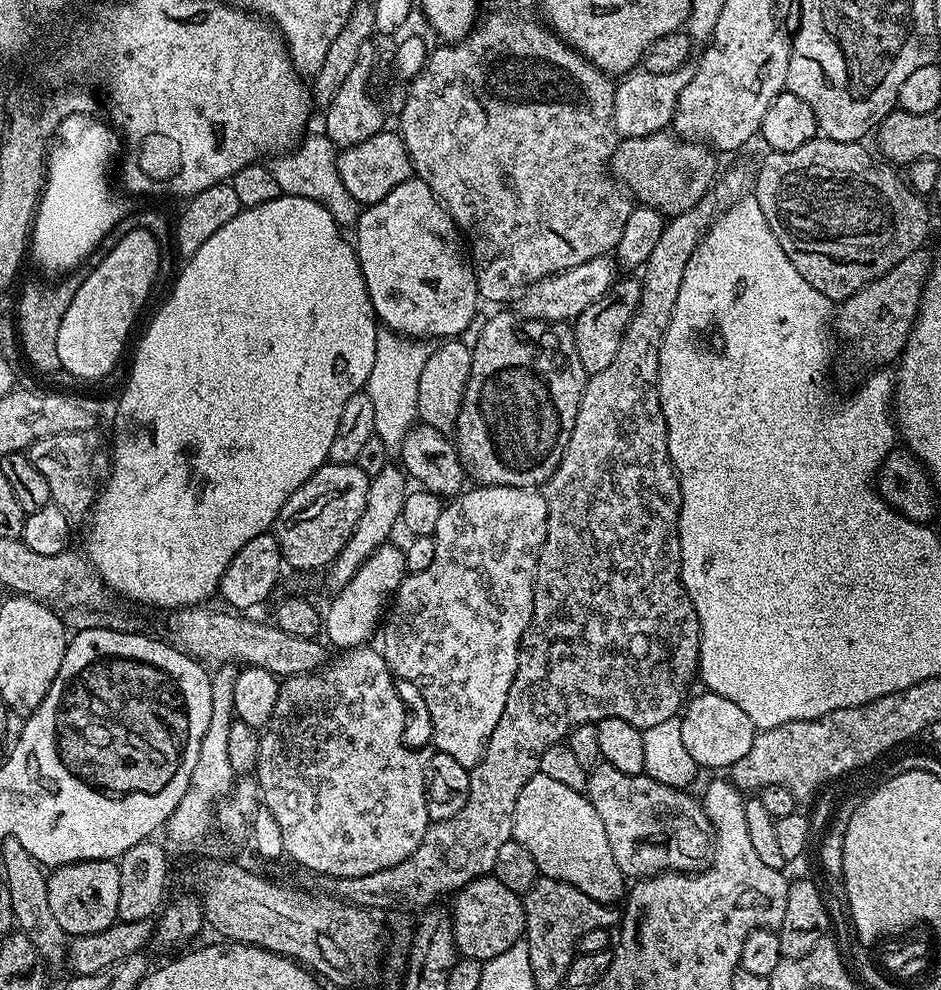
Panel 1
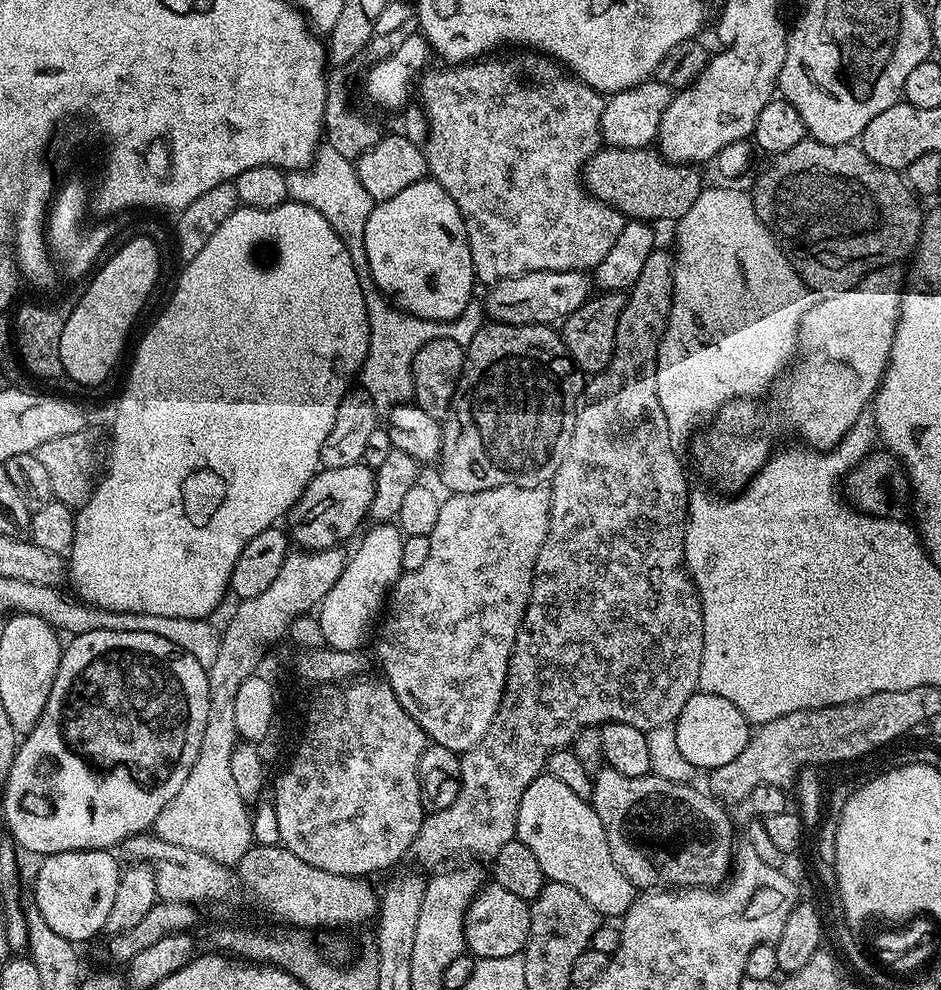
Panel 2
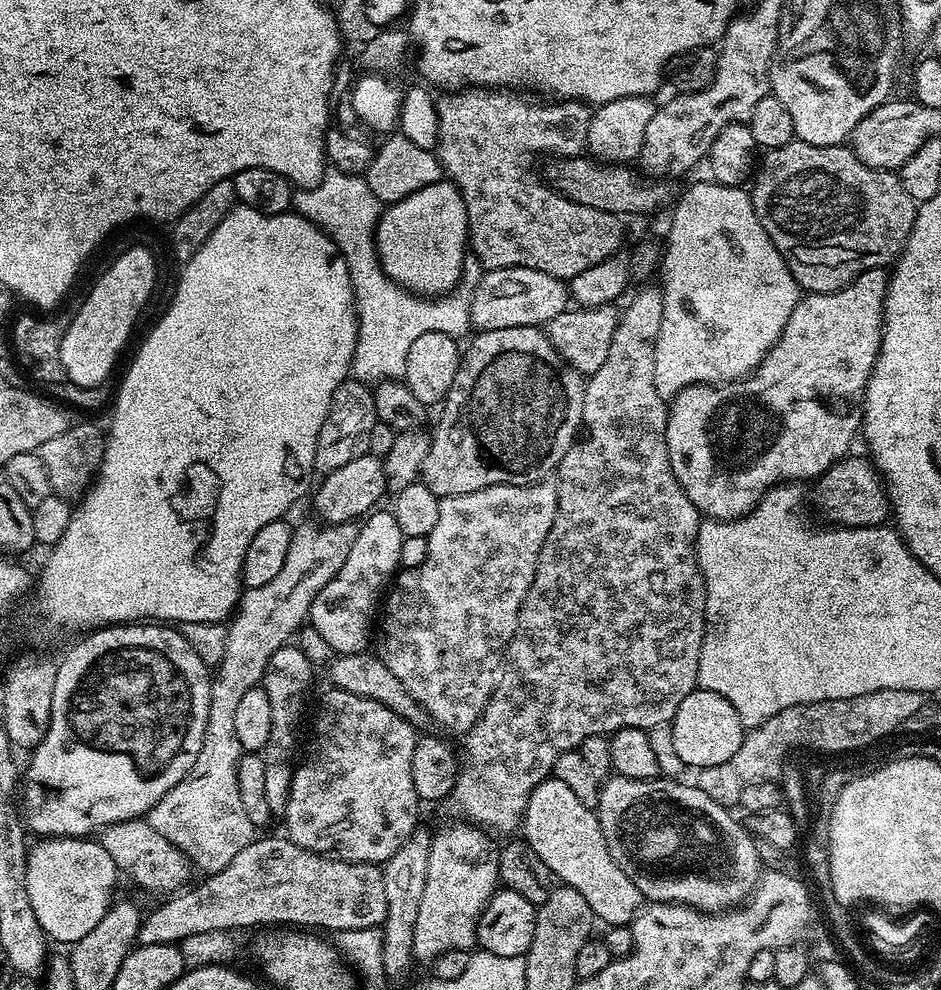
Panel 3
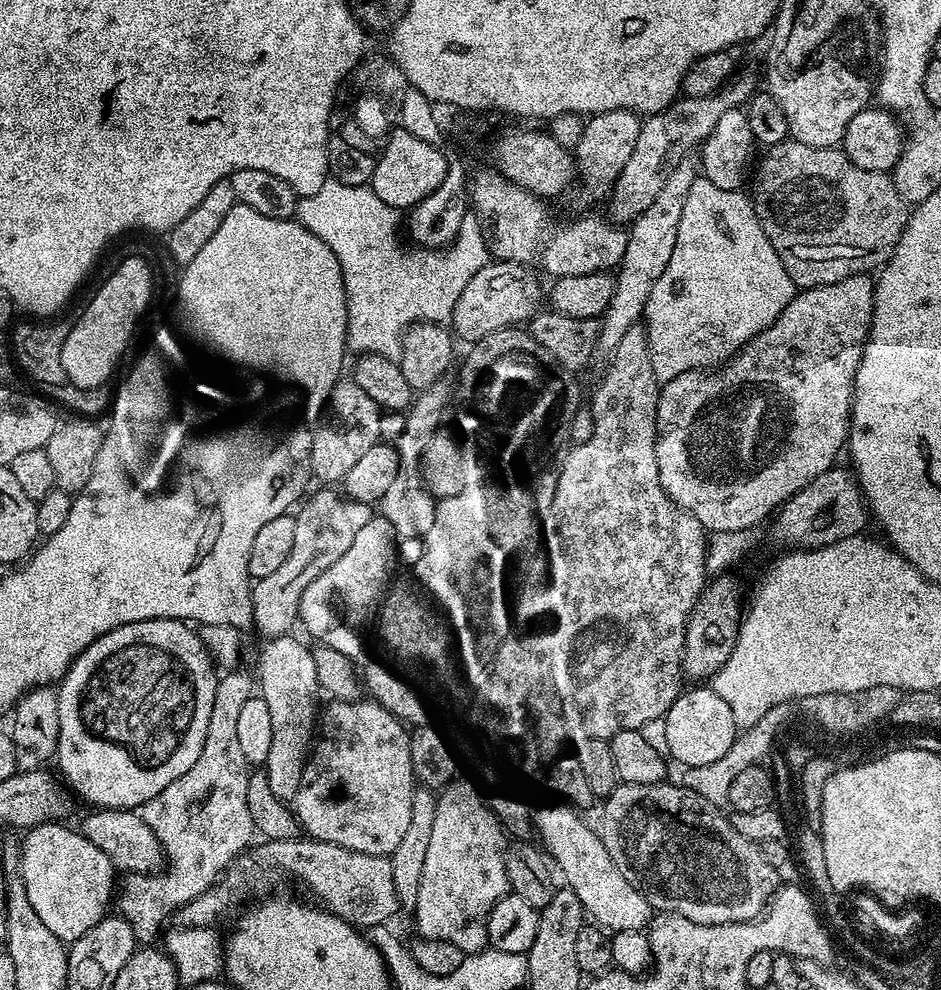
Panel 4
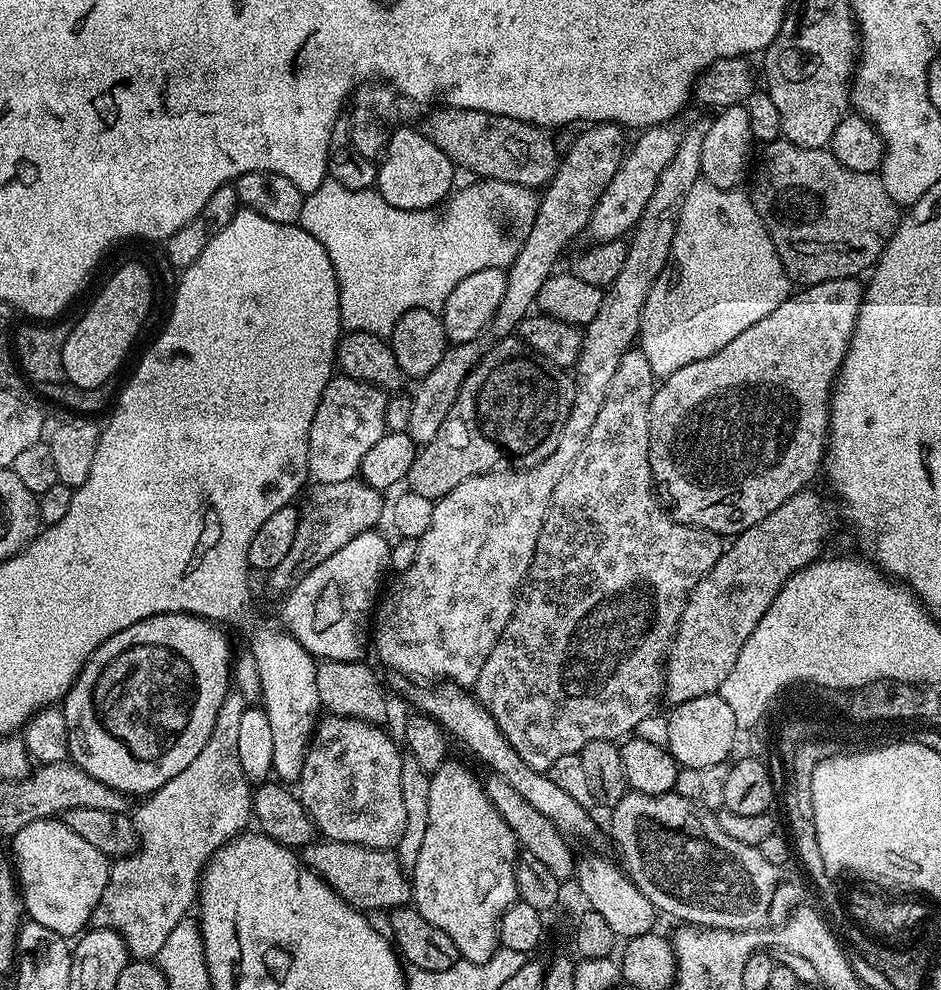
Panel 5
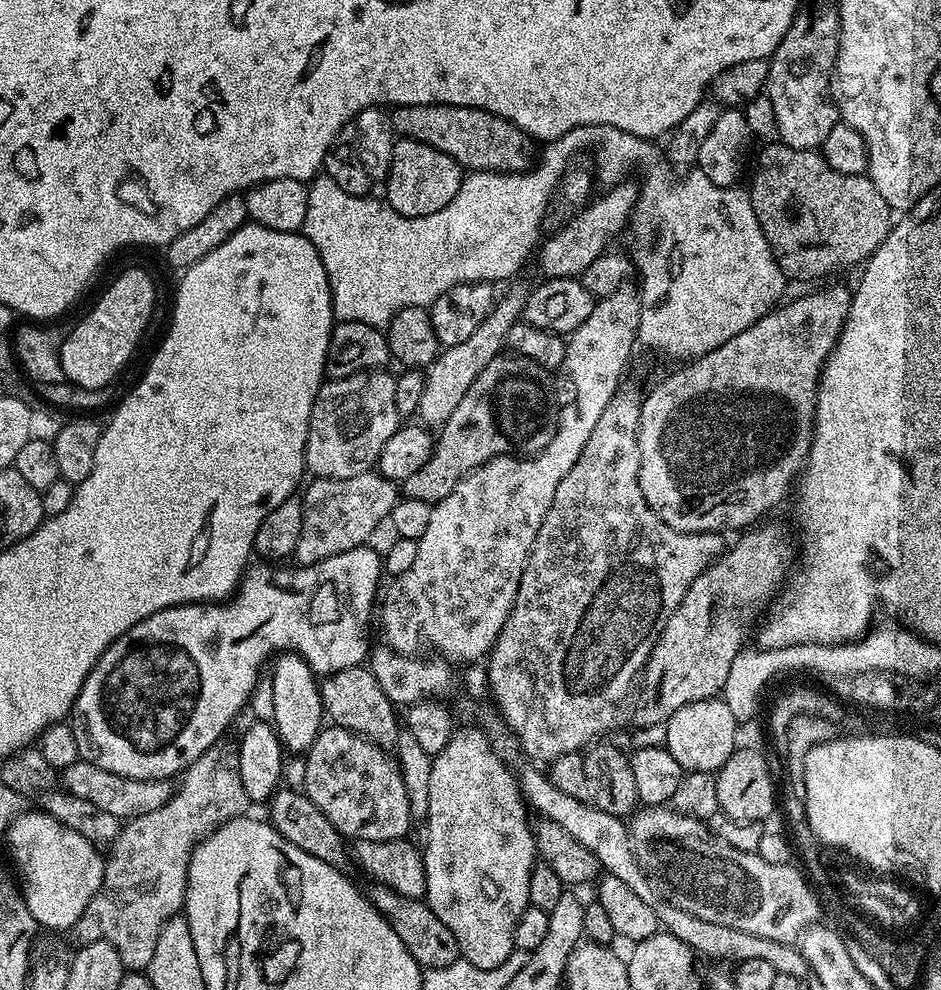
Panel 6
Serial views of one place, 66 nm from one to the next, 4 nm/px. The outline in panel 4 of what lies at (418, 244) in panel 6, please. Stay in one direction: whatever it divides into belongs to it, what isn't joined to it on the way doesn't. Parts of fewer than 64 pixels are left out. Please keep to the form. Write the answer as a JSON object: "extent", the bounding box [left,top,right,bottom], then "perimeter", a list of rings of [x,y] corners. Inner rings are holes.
{"extent":[295,178,490,361],"perimeter":[[[330,178],[322,186],[322,190],[318,190],[318,194],[299,197],[296,206],[295,219],[306,230],[310,230],[310,234],[322,238],[322,242],[326,242],[326,246],[330,246],[330,250],[334,250],[334,258],[338,258],[338,266],[342,266],[342,282],[344,283],[344,289],[346,290],[346,318],[348,319],[347,351],[352,354],[369,352],[375,356],[385,356],[391,360],[399,361],[400,337],[404,335],[404,331],[408,329],[408,326],[421,322],[444,324],[445,322],[451,321],[452,311],[458,302],[460,292],[466,290],[466,282],[470,282],[470,278],[474,278],[474,274],[478,274],[478,270],[482,270],[482,266],[486,266],[490,262],[488,242],[483,227],[479,219],[472,214],[464,217],[458,234],[452,239],[451,244],[445,247],[425,248],[423,246],[411,246],[412,248],[403,248],[403,246],[400,245],[399,238],[396,237],[399,232],[402,232],[401,213],[397,211],[397,209],[386,206],[386,202],[382,202],[382,198],[378,198],[378,194],[374,194],[374,190],[370,186],[346,186],[342,182]]]}

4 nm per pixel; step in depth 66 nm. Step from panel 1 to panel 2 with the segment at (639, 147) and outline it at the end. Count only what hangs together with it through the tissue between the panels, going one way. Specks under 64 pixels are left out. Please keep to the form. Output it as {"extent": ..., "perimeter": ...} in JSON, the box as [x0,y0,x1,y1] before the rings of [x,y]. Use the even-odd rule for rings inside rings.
{"extent":[584,147,702,222],"perimeter":[[[601,147],[584,164],[584,187],[594,198],[614,206],[626,218],[633,220],[672,220],[678,222],[694,206],[702,187],[701,169],[687,164],[675,164],[659,151],[647,148]]]}

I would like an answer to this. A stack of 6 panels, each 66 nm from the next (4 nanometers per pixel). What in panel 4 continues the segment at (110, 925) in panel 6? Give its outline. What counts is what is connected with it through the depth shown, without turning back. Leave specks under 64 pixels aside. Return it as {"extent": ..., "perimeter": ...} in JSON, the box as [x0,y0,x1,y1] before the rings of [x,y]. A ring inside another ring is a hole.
{"extent":[114,671,254,946],"perimeter":[[[225,671],[217,679],[206,742],[202,742],[202,754],[198,754],[194,766],[138,809],[142,822],[154,830],[162,846],[166,870],[125,875],[121,884],[119,881],[114,908],[116,904],[115,911],[130,922],[134,938],[144,946],[151,945],[155,941],[152,939],[165,931],[164,923],[169,923],[186,902],[194,902],[198,894],[216,883],[233,860],[253,843],[254,829],[246,807],[250,766],[240,749],[238,718],[242,705],[250,702],[254,694],[254,680],[244,672],[232,671]]]}

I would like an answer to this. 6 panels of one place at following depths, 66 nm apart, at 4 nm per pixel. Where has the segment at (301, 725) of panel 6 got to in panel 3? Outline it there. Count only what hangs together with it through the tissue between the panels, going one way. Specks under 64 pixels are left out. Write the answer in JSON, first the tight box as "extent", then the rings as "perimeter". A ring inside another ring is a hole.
{"extent":[262,646,314,802],"perimeter":[[[285,646],[276,651],[274,658],[268,663],[268,671],[264,673],[262,687],[266,698],[270,698],[270,718],[272,719],[270,738],[262,753],[264,758],[264,789],[266,790],[266,798],[270,802],[277,802],[276,800],[284,802],[288,798],[294,771],[292,755],[296,752],[296,731],[300,728],[300,711],[304,708],[304,695],[307,694],[308,687],[312,684],[312,672],[314,672],[313,664],[306,658],[306,654],[302,654],[302,650],[298,646]]]}

